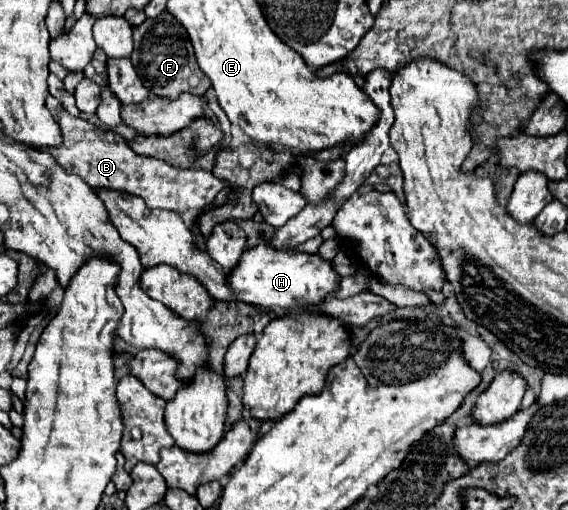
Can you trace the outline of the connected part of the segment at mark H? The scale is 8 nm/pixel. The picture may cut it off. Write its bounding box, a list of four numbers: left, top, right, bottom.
[228,244,342,308]

